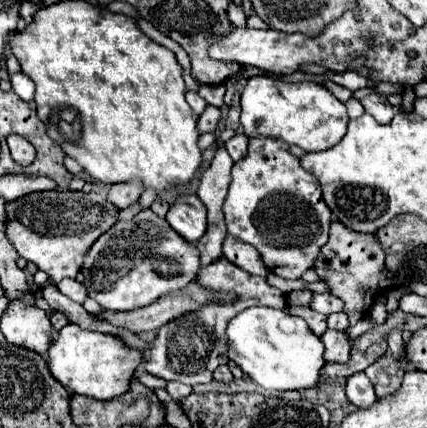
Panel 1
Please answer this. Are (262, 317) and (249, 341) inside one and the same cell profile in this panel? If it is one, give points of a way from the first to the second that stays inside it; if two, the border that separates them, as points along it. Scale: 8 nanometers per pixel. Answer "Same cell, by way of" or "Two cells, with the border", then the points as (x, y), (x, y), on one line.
Same cell, by way of (251, 327)

